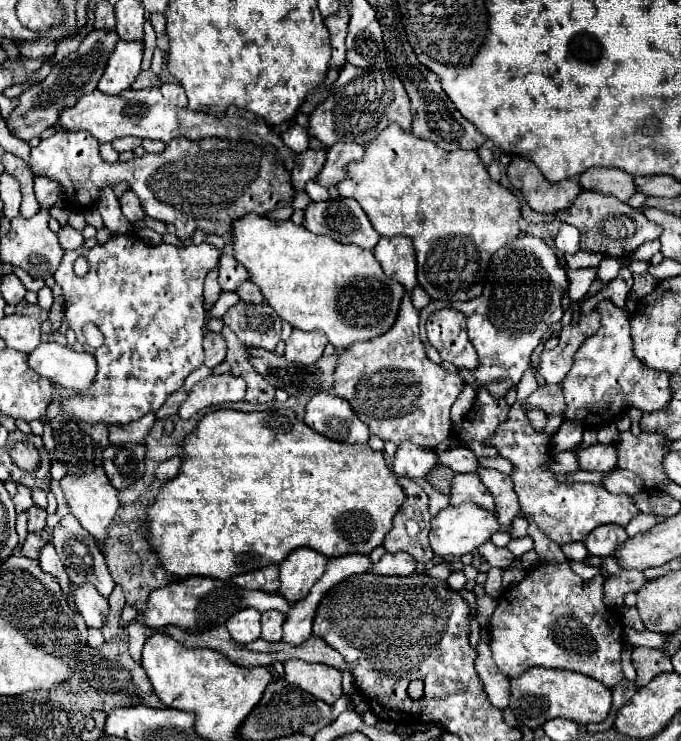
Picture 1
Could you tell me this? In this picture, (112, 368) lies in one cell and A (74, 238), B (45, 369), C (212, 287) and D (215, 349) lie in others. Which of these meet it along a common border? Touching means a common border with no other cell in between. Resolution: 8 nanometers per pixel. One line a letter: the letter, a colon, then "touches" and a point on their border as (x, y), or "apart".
A: touches (73, 248)
B: touches (92, 379)
C: touches (204, 281)
D: touches (203, 350)

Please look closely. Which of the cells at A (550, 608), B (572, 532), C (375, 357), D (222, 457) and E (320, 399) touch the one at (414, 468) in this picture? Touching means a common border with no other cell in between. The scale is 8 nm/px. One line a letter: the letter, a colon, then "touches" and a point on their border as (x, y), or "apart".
A: apart
B: apart
C: touches (416, 444)
D: touches (393, 472)
E: apart

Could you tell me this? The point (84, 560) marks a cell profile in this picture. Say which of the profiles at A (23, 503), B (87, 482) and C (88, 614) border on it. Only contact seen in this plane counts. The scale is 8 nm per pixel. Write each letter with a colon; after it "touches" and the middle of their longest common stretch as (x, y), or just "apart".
A: apart
B: touches (82, 527)
C: touches (95, 587)

